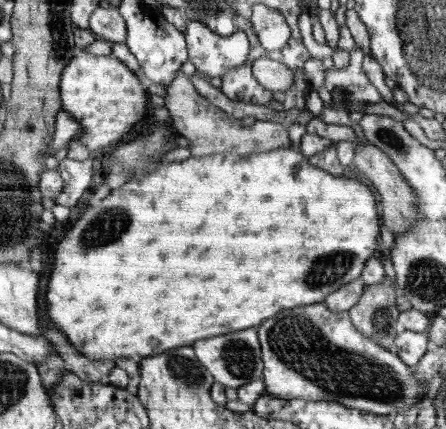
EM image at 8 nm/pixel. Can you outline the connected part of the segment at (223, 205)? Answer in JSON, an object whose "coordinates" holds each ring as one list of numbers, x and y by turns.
{"coordinates":[[292,148,287,149,272,149,271,152,253,153,253,154,239,154,239,153,224,153,214,156,205,157,189,157,181,162,161,163,157,168,151,170,150,173,143,174,141,177,135,177,128,182,123,183,120,187,113,189,109,196,96,203,91,203,91,207,85,211,75,222,68,233,65,233,63,239,57,244,54,254,53,271,49,276,49,284,47,284,47,328,59,330,67,336,67,340,75,346,75,350,85,358,91,360,117,360,117,358,133,358,135,356,150,357,161,355,165,351,171,351,179,347,193,346,198,340,205,340,205,338,213,338,213,336,221,336,221,334,229,334,229,332,239,332,251,326,259,326,259,322,275,316,277,312,285,310,285,308,295,308,295,306,312,305,315,303,323,303,327,295,334,294,339,288,345,287,347,284,354,283,355,280,360,279,363,270,366,268,367,262,377,250,377,234,379,234,379,212,377,212,377,200,373,196,373,192,363,186,362,182,357,179,348,178,345,176,333,176,317,166,313,166,310,158,305,157,301,153,297,153]]}

